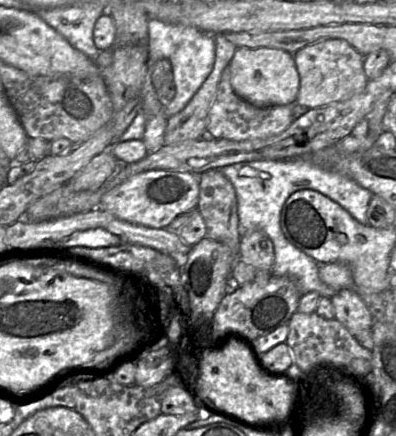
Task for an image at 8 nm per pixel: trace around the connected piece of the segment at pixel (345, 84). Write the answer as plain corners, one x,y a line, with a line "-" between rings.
328,39
304,47
294,54
300,77
295,104
306,109
322,107
361,93
368,79
364,72
364,56
342,39

